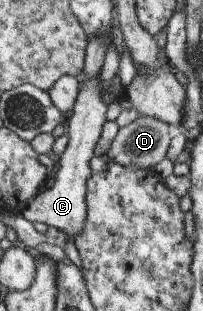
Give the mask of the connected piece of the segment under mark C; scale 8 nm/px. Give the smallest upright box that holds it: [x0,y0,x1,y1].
[20,75,108,238]

